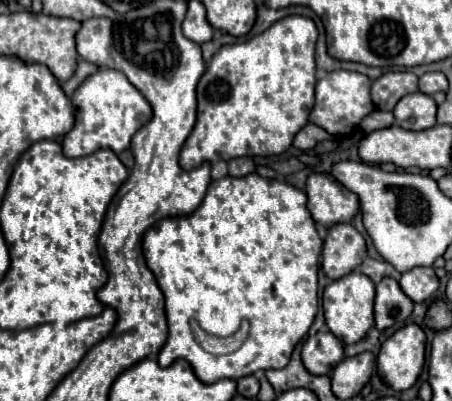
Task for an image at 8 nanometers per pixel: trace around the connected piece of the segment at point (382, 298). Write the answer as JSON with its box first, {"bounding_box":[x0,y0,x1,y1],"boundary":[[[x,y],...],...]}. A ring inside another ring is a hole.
{"bounding_box":[374,279,414,331],"boundary":[[[382,279],[376,285],[376,303],[374,303],[374,317],[376,327],[380,331],[404,323],[412,313],[414,301],[400,289],[396,279]]]}

